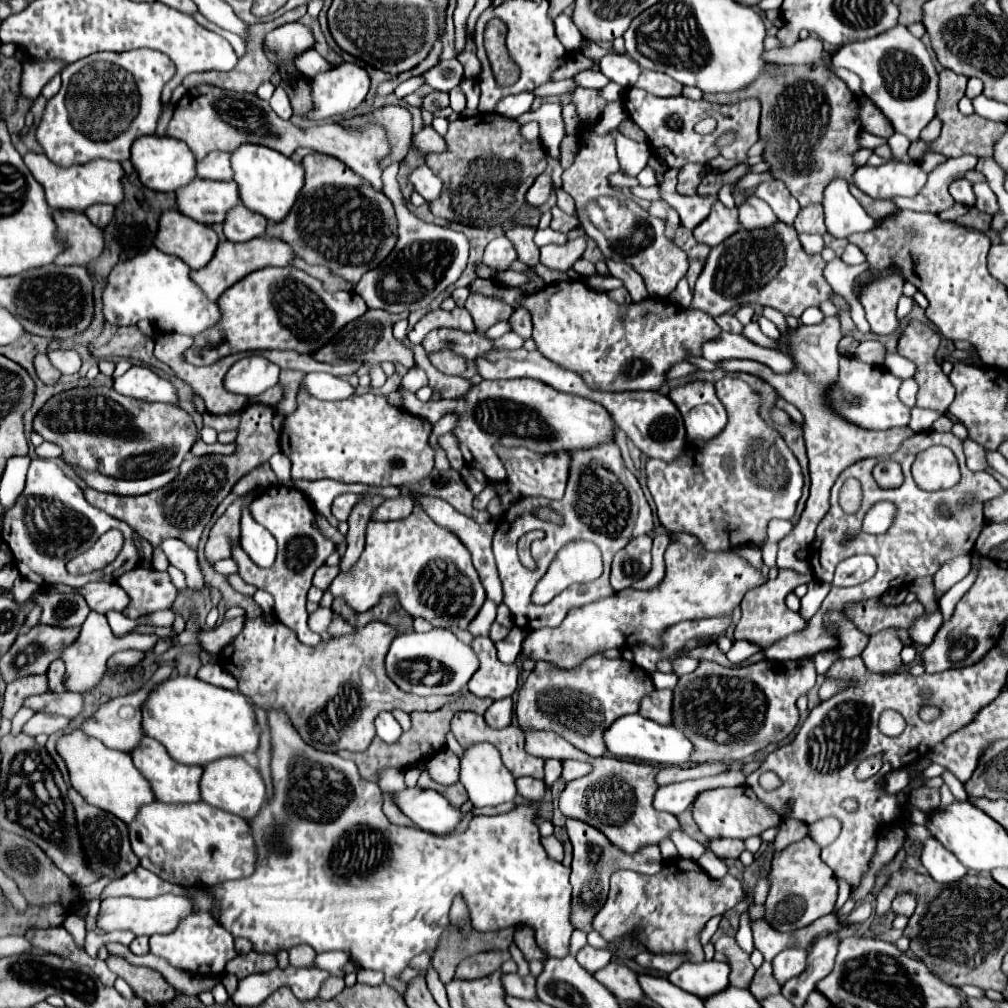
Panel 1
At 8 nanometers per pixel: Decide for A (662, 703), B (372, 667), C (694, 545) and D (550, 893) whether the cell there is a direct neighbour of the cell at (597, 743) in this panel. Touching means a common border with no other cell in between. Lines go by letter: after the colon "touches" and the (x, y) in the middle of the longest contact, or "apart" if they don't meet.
A: touches (643, 698)
B: apart
C: touches (571, 668)
D: apart

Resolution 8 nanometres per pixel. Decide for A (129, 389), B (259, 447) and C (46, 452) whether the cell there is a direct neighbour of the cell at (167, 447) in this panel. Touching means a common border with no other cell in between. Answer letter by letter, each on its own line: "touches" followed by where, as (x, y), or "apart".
A: touches (143, 400)
B: touches (182, 461)
C: touches (55, 444)

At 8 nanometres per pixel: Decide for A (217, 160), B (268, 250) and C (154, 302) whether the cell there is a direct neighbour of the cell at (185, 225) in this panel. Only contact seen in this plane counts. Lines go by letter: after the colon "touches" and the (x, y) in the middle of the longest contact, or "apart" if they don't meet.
A: apart
B: touches (210, 259)
C: touches (174, 256)

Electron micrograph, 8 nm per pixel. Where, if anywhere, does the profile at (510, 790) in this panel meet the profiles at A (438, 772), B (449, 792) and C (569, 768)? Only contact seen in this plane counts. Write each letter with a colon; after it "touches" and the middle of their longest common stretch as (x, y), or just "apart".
A: touches (459, 770)
B: touches (465, 789)
C: apart

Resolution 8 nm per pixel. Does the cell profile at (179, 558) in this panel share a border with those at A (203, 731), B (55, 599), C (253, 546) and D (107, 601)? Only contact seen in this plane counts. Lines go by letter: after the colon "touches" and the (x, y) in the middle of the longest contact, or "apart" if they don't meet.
A: apart
B: apart
C: apart
D: apart

